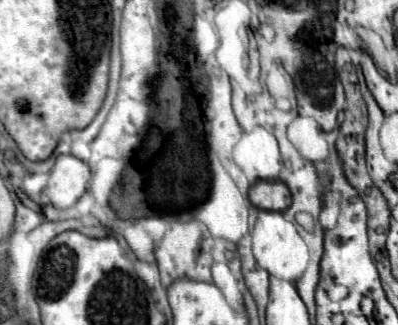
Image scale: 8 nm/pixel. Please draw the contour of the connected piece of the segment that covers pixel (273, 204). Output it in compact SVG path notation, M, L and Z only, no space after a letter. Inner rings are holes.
M257 181L249 187L249 201L259 209L285 211L291 203L291 193L281 181Z

